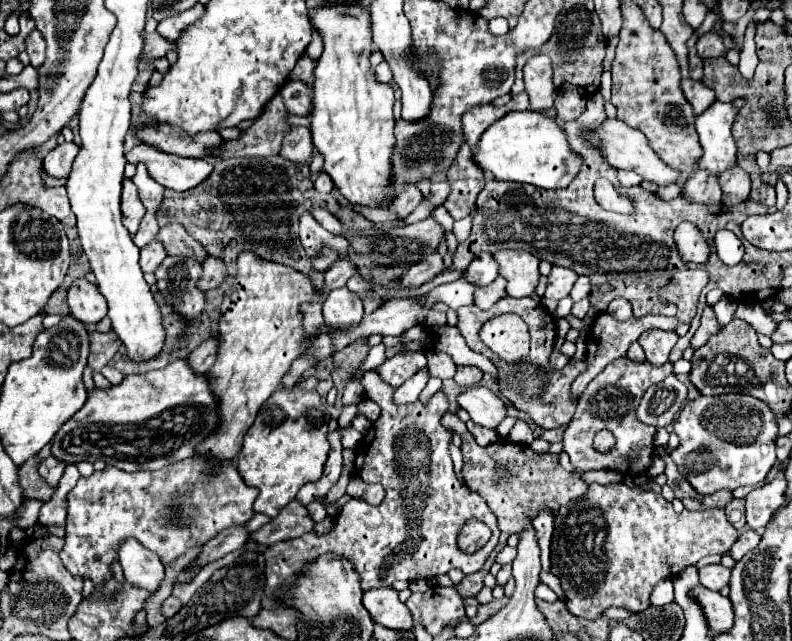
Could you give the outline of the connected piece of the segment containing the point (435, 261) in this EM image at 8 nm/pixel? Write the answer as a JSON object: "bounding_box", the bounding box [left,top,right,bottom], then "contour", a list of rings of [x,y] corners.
{"bounding_box":[402,252,444,286],"contour":[[[430,252],[426,260],[420,260],[416,264],[410,266],[410,270],[402,276],[402,284],[404,286],[420,286],[428,280],[432,280],[436,274],[440,274],[444,268],[444,262],[442,262],[442,256],[440,252]]]}

